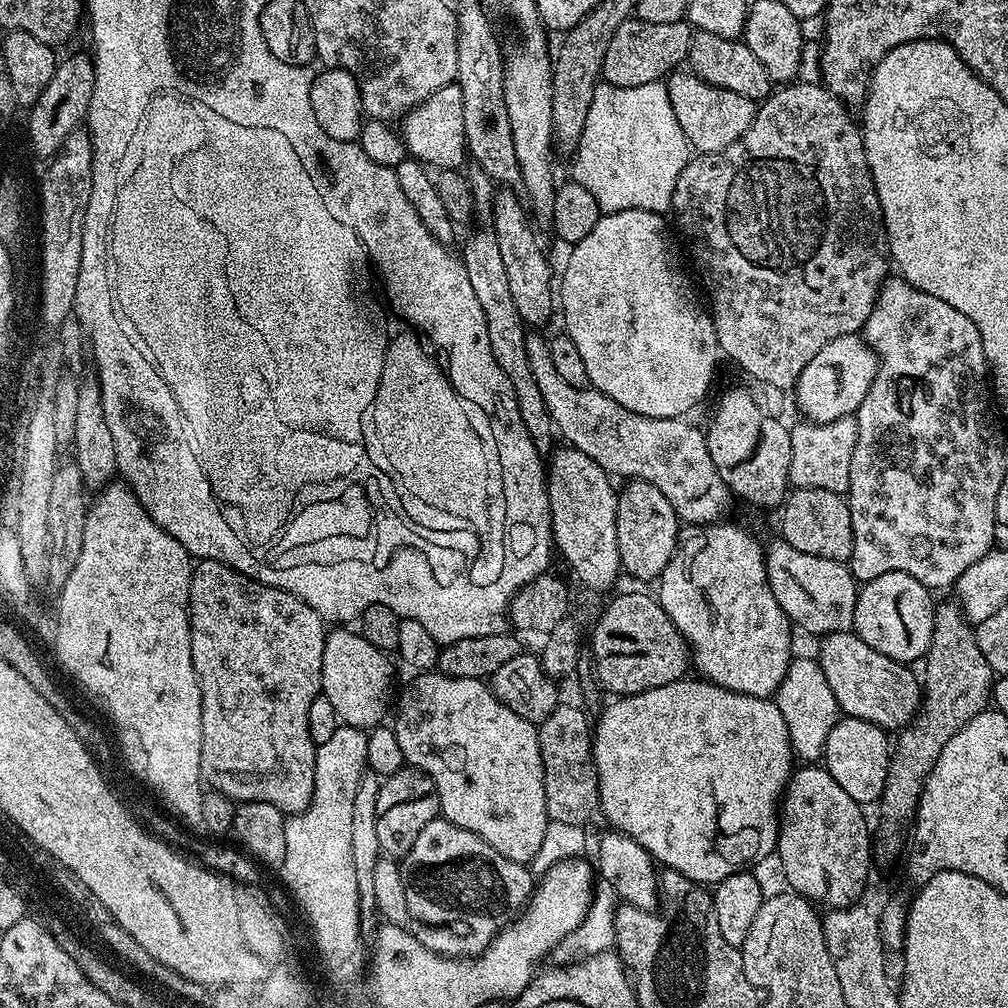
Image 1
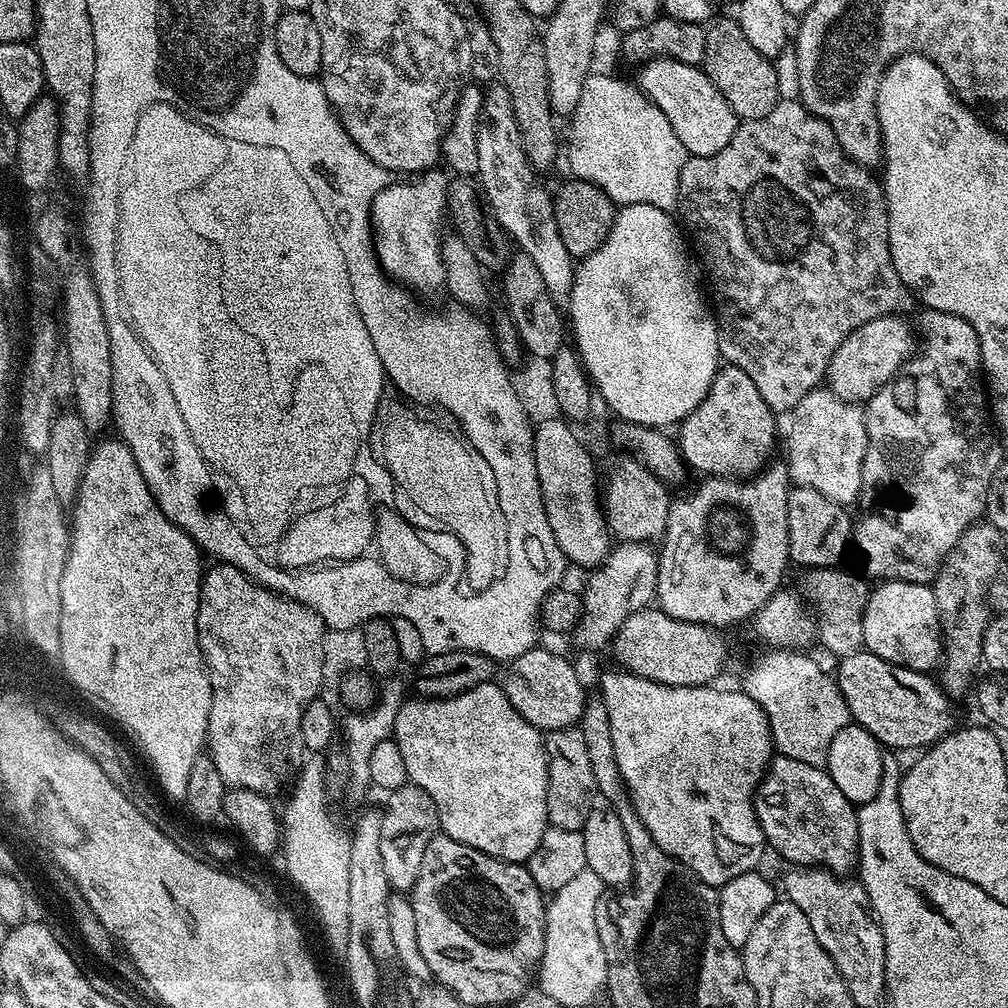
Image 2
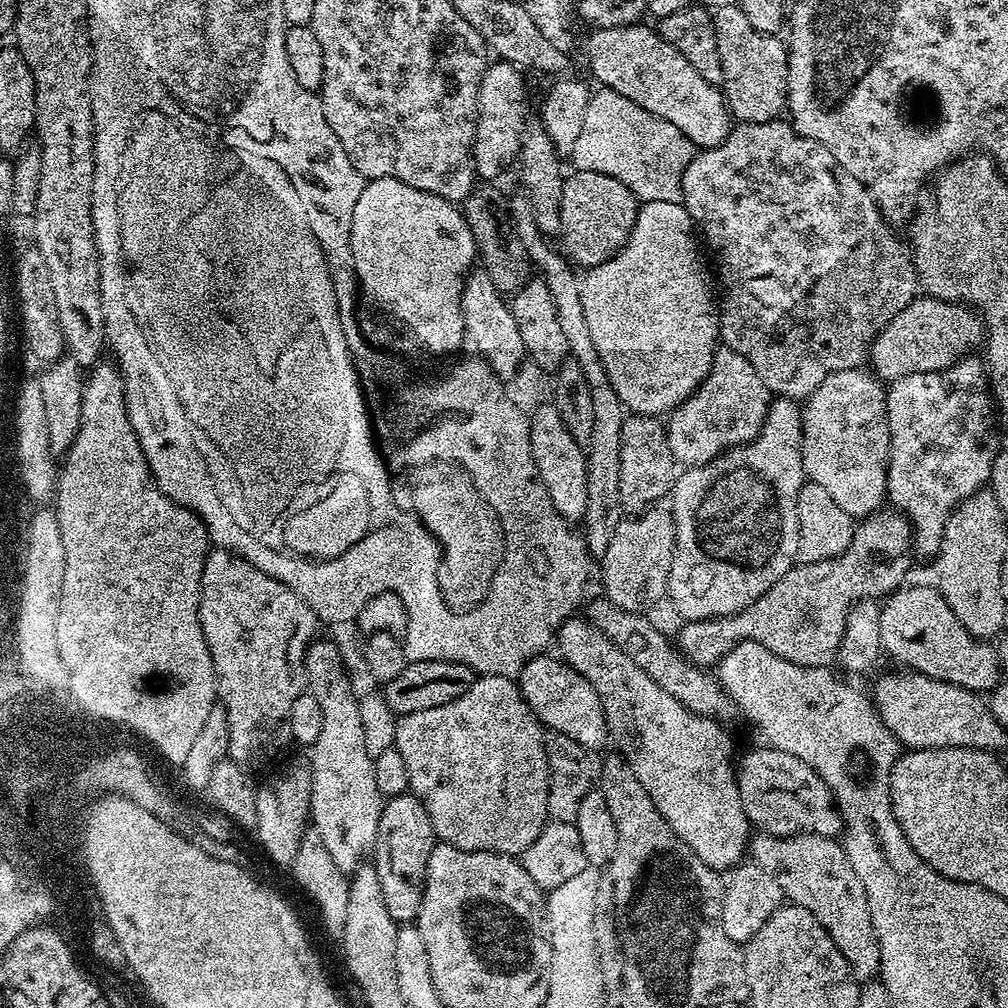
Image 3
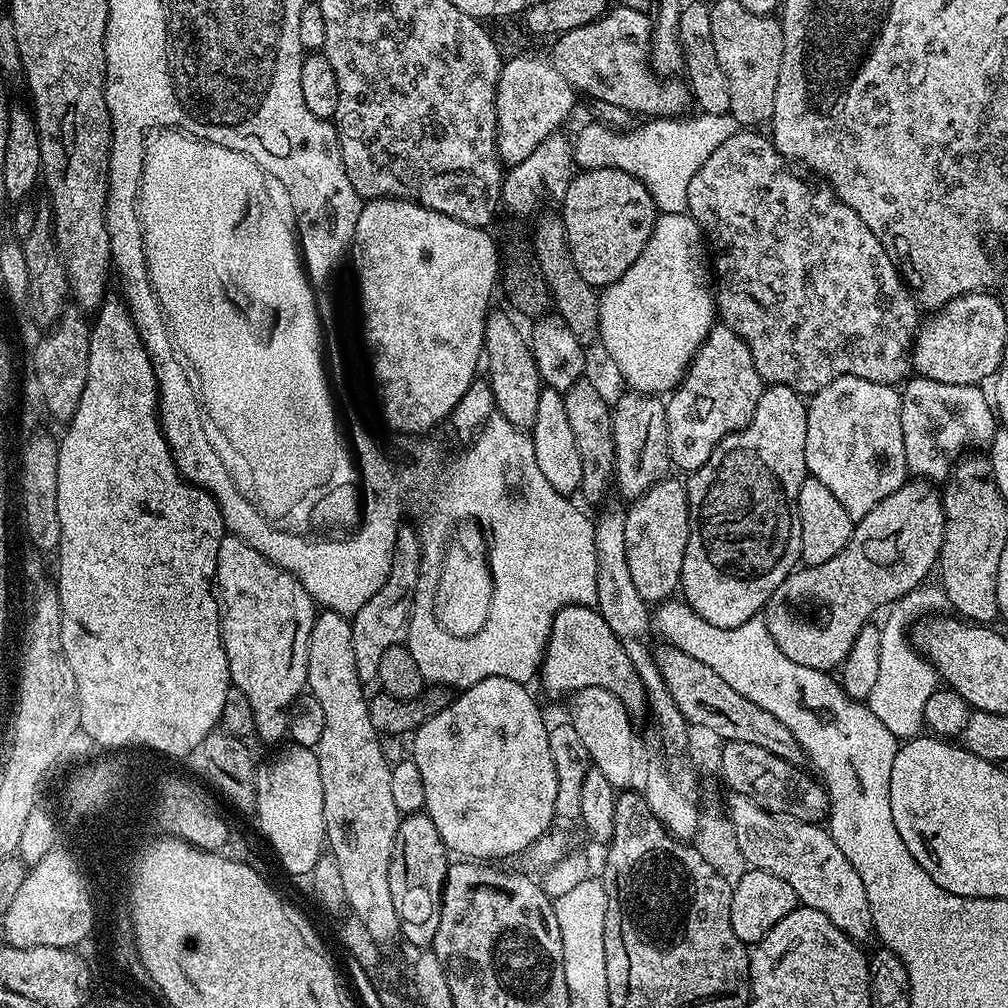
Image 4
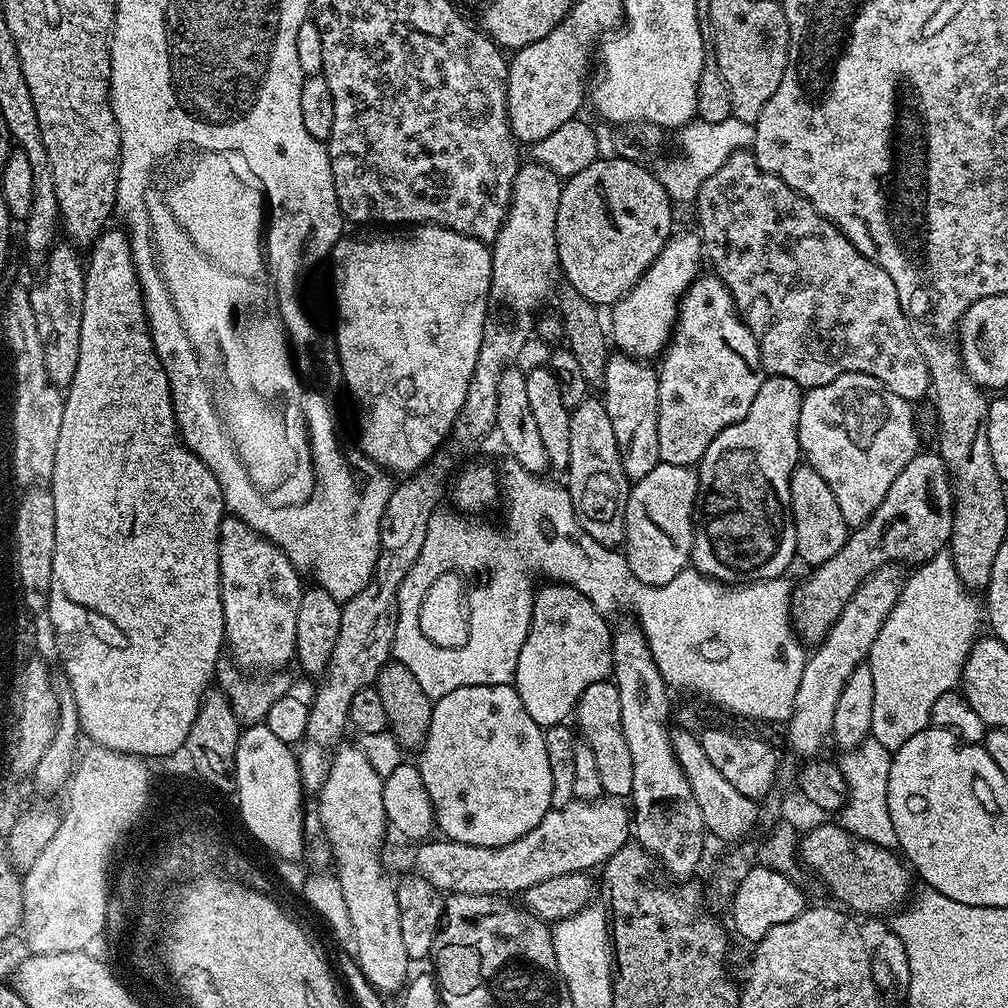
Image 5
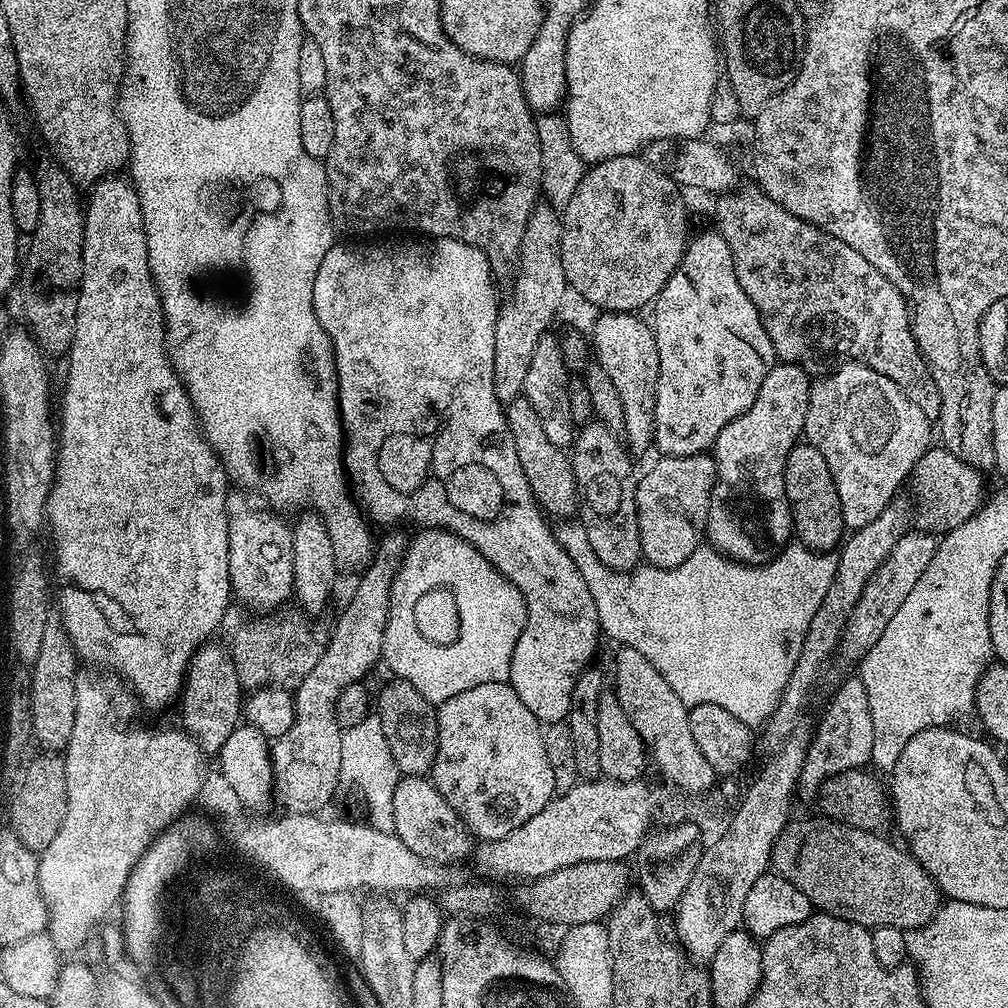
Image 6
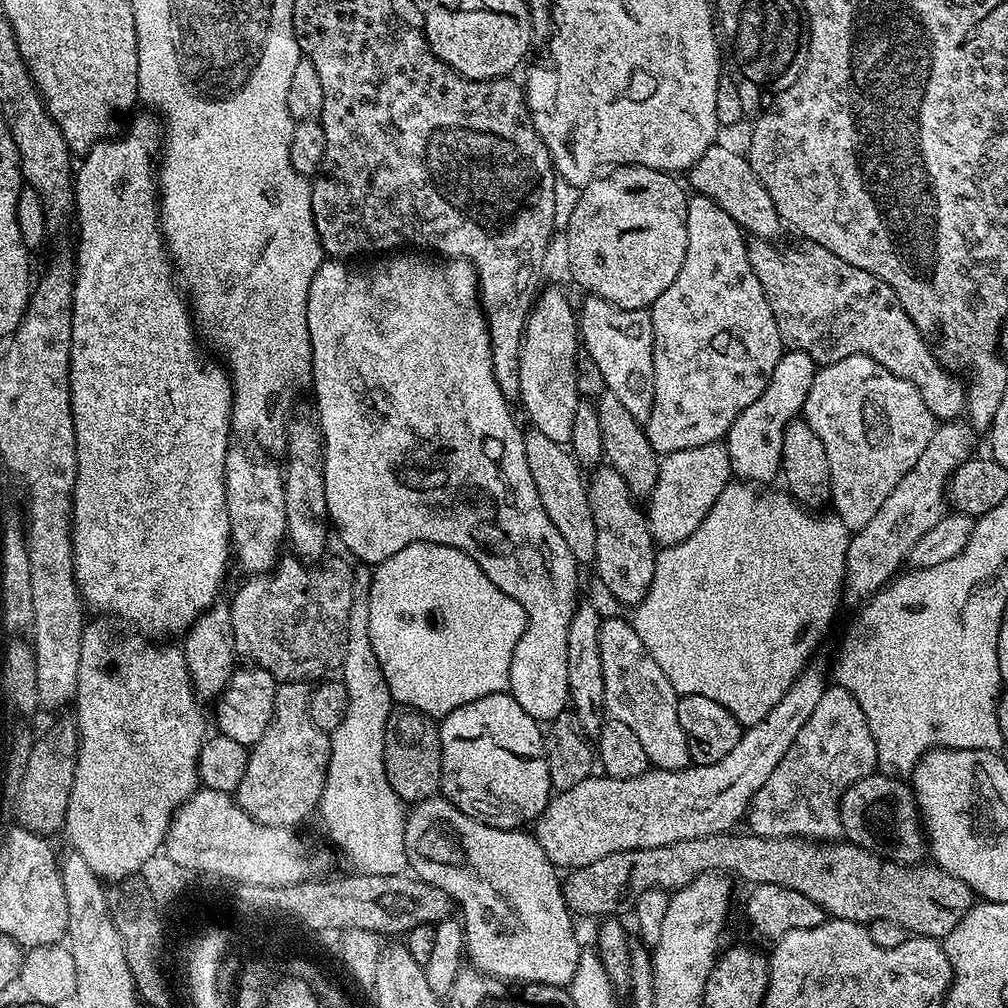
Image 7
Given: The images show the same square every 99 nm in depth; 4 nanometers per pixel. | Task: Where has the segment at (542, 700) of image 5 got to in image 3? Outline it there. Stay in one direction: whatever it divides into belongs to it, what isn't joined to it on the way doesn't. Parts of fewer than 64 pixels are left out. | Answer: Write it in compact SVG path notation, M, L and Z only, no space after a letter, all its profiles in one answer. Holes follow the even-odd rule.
M569 618L560 626L558 633L558 644L560 640L560 652L565 664L582 674L582 678L586 678L586 682L590 682L590 686L594 686L594 690L598 694L598 698L602 702L602 710L604 717L608 720L608 735L611 743L617 744L619 755L623 756L628 764L634 770L634 778L638 778L638 782L642 782L646 794L650 794L650 798L654 802L654 806L662 814L662 818L674 830L674 834L680 841L690 850L694 850L694 854L698 856L703 864L717 870L732 870L737 867L745 859L746 853L750 848L750 825L746 814L742 810L742 798L738 794L738 786L736 785L737 769L734 767L734 756L732 760L732 736L727 732L725 725L719 720L711 720L705 716L694 714L690 710L686 710L686 706L682 706L682 702L678 702L678 698L670 698L670 694L666 694L666 690L662 690L662 686L658 686L658 682L654 682L654 678L650 678L650 674L645 674L642 670L638 670L638 666L634 666L634 662L630 662L630 658L626 658L626 654L622 654L622 650L618 650L618 646L614 646L614 642L610 638L606 638L606 634L602 634L587 619Z

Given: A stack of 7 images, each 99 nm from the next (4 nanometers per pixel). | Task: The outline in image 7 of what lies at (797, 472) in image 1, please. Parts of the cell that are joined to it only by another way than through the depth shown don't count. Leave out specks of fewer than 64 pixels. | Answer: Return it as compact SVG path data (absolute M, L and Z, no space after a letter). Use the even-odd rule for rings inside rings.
M851 356L842 358L842 362L825 364L817 367L814 382L810 382L810 394L806 394L806 402L802 419L822 438L822 446L826 446L826 462L830 462L830 486L832 487L831 507L834 515L848 527L849 533L862 530L886 498L890 498L890 490L906 478L906 470L918 462L922 450L926 450L926 442L935 434L938 422L926 410L926 402L922 402L922 394L906 378L898 378L886 370L874 358L869 356Z

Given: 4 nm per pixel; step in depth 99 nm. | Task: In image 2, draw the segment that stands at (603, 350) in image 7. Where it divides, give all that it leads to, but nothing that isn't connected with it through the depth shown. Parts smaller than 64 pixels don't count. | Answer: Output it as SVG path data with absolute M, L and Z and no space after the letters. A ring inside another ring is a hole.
M627 459L613 470L612 477L608 480L608 488L606 484L606 491L602 496L608 531L620 542L647 544L659 541L666 530L666 518L670 514L673 501L673 497L668 496L669 485L663 484L640 460Z

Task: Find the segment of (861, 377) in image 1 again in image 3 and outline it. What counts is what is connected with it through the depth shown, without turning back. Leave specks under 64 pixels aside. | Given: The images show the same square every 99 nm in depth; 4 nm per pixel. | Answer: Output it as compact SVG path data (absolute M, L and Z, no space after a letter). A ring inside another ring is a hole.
M920 294L876 335L870 349L871 371L881 382L906 378L910 374L941 372L975 353L985 340L984 322L971 308Z

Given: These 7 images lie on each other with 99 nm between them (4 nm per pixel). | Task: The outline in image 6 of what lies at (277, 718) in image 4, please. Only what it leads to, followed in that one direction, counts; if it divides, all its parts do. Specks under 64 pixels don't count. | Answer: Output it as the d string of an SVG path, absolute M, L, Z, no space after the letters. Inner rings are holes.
M232 490L228 493L228 553L230 554L230 582L232 583L232 595L241 605L247 606L249 609L255 610L260 614L268 614L273 610L279 609L287 600L293 599L292 583L294 582L294 554L292 553L292 529L286 523L283 515L277 514L271 507L263 506L259 508L252 500L247 500L242 493L236 492L240 490Z

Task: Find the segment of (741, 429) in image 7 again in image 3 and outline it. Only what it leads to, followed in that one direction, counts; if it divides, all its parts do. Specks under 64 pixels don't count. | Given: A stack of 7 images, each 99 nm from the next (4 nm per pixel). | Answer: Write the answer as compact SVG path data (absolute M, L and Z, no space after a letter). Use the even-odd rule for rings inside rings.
M776 398L769 403L768 413L764 419L764 425L758 435L748 444L722 453L708 464L697 468L684 468L676 477L676 483L672 485L670 493L670 511L672 521L676 527L676 553L674 562L670 566L670 578L668 579L667 599L672 600L676 612L681 621L711 620L717 616L735 616L737 612L744 611L766 594L782 574L786 574L794 567L798 560L798 490L806 483L804 467L802 466L802 418L804 417L801 405L794 400Z

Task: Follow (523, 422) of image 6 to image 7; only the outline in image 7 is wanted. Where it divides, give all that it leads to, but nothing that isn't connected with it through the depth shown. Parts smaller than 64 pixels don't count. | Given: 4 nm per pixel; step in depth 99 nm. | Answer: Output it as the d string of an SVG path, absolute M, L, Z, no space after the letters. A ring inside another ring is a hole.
M535 430L524 432L524 449L526 466L530 466L530 478L534 478L534 490L538 490L538 498L542 498L542 510L550 514L550 522L554 522L566 546L570 546L570 554L574 554L577 565L591 565L596 558L594 514L590 514L588 485L582 465L565 445Z

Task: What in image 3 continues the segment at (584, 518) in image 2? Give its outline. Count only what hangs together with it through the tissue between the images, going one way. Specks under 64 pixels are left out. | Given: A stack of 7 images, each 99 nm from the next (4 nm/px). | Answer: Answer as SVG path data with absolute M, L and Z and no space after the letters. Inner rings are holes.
M537 403L536 413L530 416L530 450L534 454L534 466L540 480L546 486L546 494L558 510L562 519L569 522L583 521L586 514L586 482L588 481L588 462L585 449L574 442L574 434L566 430L562 414L558 414L555 404Z

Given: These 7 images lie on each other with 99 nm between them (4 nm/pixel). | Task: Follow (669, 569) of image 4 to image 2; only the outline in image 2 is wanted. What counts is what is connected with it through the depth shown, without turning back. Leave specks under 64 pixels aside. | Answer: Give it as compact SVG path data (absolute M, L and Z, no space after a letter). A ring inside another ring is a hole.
M620 542L609 551L608 557L591 573L588 585L582 588L584 609L580 620L570 633L570 639L588 652L607 649L616 632L638 610L656 600L658 582L658 552L651 543Z

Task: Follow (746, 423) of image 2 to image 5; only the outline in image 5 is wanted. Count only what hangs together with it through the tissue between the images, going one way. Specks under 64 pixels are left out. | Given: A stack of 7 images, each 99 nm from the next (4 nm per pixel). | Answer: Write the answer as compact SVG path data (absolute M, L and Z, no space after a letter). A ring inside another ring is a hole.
M701 274L689 285L680 299L680 314L668 347L658 364L658 454L665 464L696 466L706 454L710 442L734 422L742 422L750 414L750 405L766 373L762 366L762 354L754 334L744 325L736 311L736 303L730 290L715 274Z

